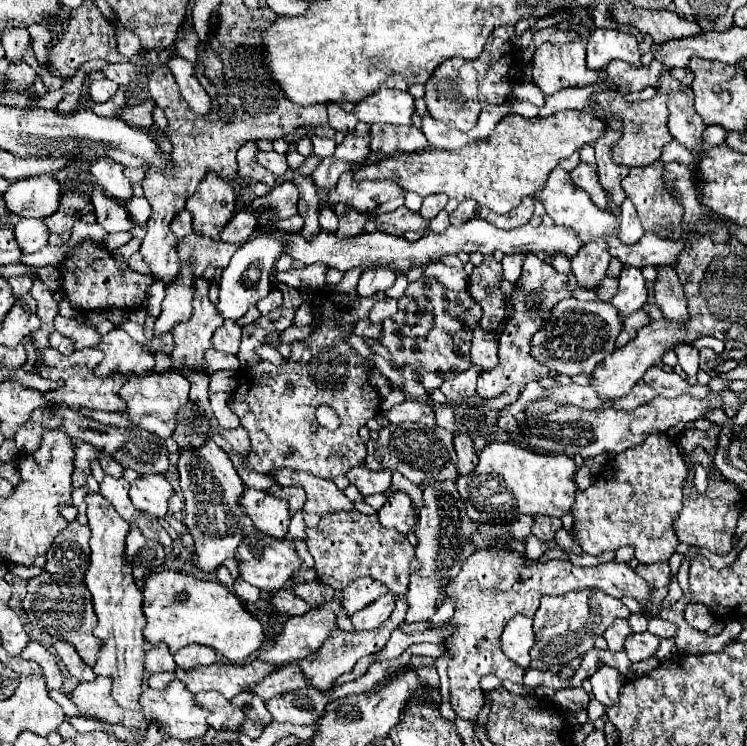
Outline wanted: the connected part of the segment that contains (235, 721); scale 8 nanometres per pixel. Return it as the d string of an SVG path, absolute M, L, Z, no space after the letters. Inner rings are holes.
M200 692L194 696L198 706L210 710L210 718L206 720L214 730L238 730L244 722L244 712L232 708L232 704L218 692Z

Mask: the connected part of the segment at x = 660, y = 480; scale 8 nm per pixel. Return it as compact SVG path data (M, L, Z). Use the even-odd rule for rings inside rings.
M648 436L644 444L630 448L624 454L618 454L612 462L616 462L616 468L602 470L596 478L596 482L576 492L576 502L572 506L574 514L574 526L572 536L580 544L582 552L586 554L602 554L606 550L618 550L622 546L634 546L636 558L642 564L654 564L654 562L668 562L668 558L674 554L676 546L680 544L672 520L682 510L682 482L686 478L686 464L682 460L682 454L670 438L658 438Z

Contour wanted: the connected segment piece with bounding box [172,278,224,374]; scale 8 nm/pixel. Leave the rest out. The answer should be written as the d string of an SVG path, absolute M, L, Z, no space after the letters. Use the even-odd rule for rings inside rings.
M196 280L196 292L194 292L194 314L188 322L182 322L174 328L174 352L172 352L172 368L174 370L190 370L190 372L204 372L208 374L208 370L204 368L204 352L212 348L212 334L218 326L222 326L224 318L218 316L218 310L214 308L214 304L208 300L208 288L210 282L206 280Z

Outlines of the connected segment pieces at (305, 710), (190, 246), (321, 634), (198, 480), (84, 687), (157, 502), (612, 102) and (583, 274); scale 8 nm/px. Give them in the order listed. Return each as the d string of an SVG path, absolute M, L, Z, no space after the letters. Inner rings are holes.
M304 688L304 694L288 692L282 696L274 696L266 702L272 720L276 722L290 722L290 724L314 724L324 706L334 698L330 692L320 692L316 688Z
M188 234L180 240L180 264L188 266L194 264L196 276L202 276L206 268L226 268L232 254L238 250L240 244L228 244L228 242L210 242L206 236ZM194 258L194 262L190 262Z
M336 596L332 602L326 602L326 604L322 604L320 608L310 610L310 612L304 614L304 616L288 618L286 624L284 624L284 628L282 628L282 632L280 632L280 636L278 636L278 640L274 642L274 646L272 646L270 650L262 650L262 652L258 654L258 658L264 660L264 662L274 664L276 670L282 668L282 666L286 666L286 664L290 664L290 662L298 662L298 660L308 658L310 654L314 654L314 652L322 646L322 642L324 642L324 640L330 636L330 632L336 628L336 610L340 610L340 608L342 608L342 604L340 604L340 600L338 600L338 596Z
M212 440L196 450L182 450L178 460L178 474L180 488L184 492L184 524L194 538L194 552L190 562L202 572L214 572L226 558L234 556L240 540L254 532L252 520L242 512L238 504L244 492L244 484L228 454Z
M98 676L94 682L82 682L72 690L72 702L78 706L80 716L96 718L110 724L120 724L124 728L146 730L150 722L140 712L128 712L120 708L110 696L112 680Z
M142 476L130 484L132 504L156 518L164 518L168 498L172 496L172 486L164 476Z
M604 90L594 94L592 98L592 108L590 112L596 118L602 118L604 122L608 120L620 120L622 122L622 138L618 142L614 142L612 146L612 160L616 164L624 164L624 166L648 166L652 162L656 162L662 154L662 148L672 140L672 134L668 132L668 96L666 94L656 94L654 98L646 100L646 102L626 102L624 96L616 90Z
M598 238L594 244L584 244L578 256L572 258L572 272L578 286L586 290L596 290L606 276L610 258L612 256L608 252L606 238Z

